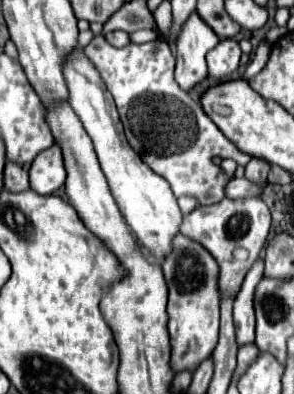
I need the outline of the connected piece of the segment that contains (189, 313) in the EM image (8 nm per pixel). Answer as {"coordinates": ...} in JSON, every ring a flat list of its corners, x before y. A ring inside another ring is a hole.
{"coordinates":[[177,233,173,237,173,251,163,259,161,269,169,287,169,333,171,333,171,365,179,373,181,369,195,371,197,365,209,357,217,345,219,333,219,301,221,291,217,285,219,265,215,257,197,241]]}

